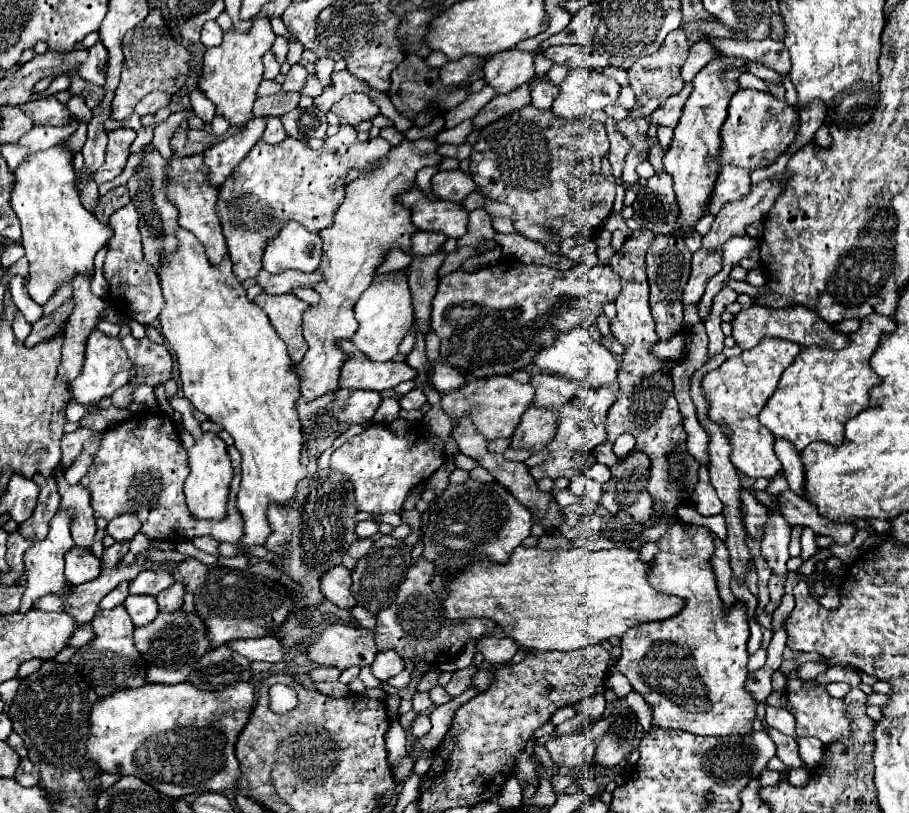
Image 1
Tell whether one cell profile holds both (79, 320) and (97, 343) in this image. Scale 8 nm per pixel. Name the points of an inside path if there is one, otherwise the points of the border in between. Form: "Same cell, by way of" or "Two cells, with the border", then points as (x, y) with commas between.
Two cells, with the border (70, 382), (74, 378), (77, 378), (77, 375), (80, 375), (81, 367), (83, 366), (85, 360), (85, 343), (87, 342), (90, 332), (96, 327)

